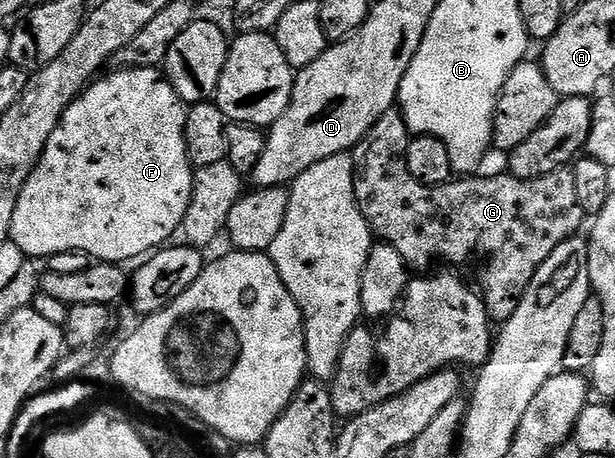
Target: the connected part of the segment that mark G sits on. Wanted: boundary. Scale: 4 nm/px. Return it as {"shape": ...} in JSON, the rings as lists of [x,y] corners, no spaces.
{"shape":[[[393,107],[381,114],[369,134],[365,134],[362,142],[350,153],[350,158],[355,163],[355,201],[371,228],[372,237],[393,246],[393,250],[401,254],[411,270],[430,269],[427,267],[437,256],[443,258],[447,263],[444,265],[447,266],[471,264],[474,260],[483,264],[478,287],[481,289],[488,317],[495,322],[506,322],[513,310],[517,310],[519,301],[527,293],[531,279],[537,274],[545,258],[549,258],[549,254],[553,254],[557,246],[576,235],[583,220],[585,221],[585,213],[577,202],[577,190],[573,187],[571,168],[558,168],[553,174],[536,180],[522,180],[510,174],[479,174],[474,178],[452,179],[446,186],[428,186],[409,174],[405,159],[405,141],[408,136],[409,129],[403,120],[402,111]]]}

